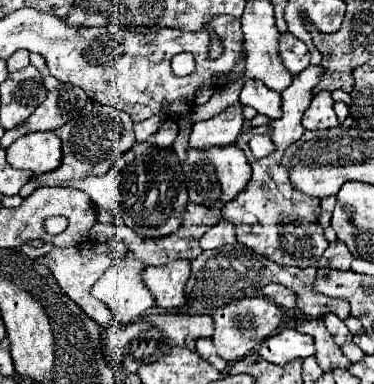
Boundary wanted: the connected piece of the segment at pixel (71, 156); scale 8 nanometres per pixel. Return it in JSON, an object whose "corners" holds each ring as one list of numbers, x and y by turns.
{"corners":[[93,100,89,102,89,106,85,106,81,110,79,118,71,120,69,124,65,124,65,128,59,128,55,134,63,142,61,166,53,172,33,176,29,180,29,184,25,184,21,188,21,192,19,192,21,198,31,196,41,186,61,186,63,182,79,180,79,178,85,178,85,176,103,176,113,166,117,156,127,152,135,142,133,122,131,122,129,114,119,112,115,108,109,108,109,106,103,106,103,104,97,104]]}

